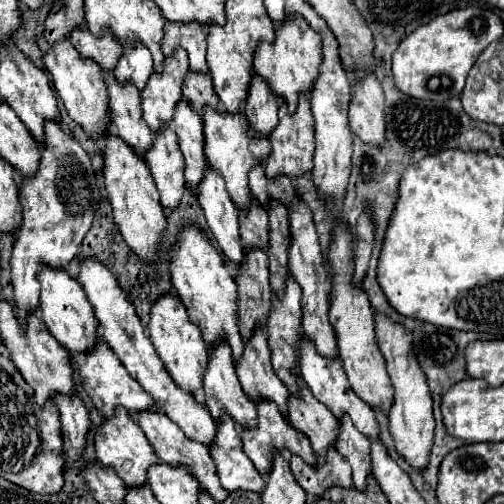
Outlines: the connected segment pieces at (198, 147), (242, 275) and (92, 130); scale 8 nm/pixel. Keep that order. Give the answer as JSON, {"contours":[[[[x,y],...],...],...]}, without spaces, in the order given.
{"contours":[[[[183,98],[175,106],[171,126],[179,138],[179,146],[187,162],[185,178],[195,194],[195,186],[199,178],[203,178],[203,168],[207,166],[205,154],[203,154],[203,120],[197,116],[191,102]]],[[[251,248],[243,252],[243,262],[239,264],[239,274],[235,276],[237,284],[237,326],[243,338],[249,338],[253,326],[257,322],[265,322],[265,314],[269,312],[271,300],[271,286],[269,286],[269,270],[267,270],[267,256],[263,248]]],[[[41,36],[37,40],[39,48],[43,50],[43,64],[45,70],[49,72],[53,86],[57,90],[57,94],[63,98],[65,102],[65,110],[67,114],[85,128],[85,132],[89,136],[97,136],[101,138],[105,134],[107,122],[109,122],[109,110],[107,110],[107,90],[103,84],[103,76],[101,76],[101,68],[93,58],[81,58],[81,54],[73,48],[71,40],[59,38],[55,44],[47,44],[45,38]]]]}

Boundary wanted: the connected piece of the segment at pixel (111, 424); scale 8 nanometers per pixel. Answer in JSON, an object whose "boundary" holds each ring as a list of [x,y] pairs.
{"boundary":[[[117,406],[117,410],[113,412],[113,416],[105,418],[97,428],[95,428],[95,452],[99,462],[103,462],[105,466],[111,466],[117,476],[127,484],[127,486],[141,486],[147,482],[147,468],[157,462],[157,456],[151,448],[151,444],[147,442],[143,430],[137,426],[137,422],[131,418],[131,414],[123,408]]]}

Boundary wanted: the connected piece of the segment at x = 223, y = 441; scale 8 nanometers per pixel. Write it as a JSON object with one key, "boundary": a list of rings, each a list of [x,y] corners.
{"boundary":[[[229,414],[219,416],[215,440],[209,446],[209,452],[215,462],[221,486],[225,490],[243,488],[243,490],[261,492],[261,486],[265,486],[265,480],[257,472],[253,462],[247,458],[247,454],[241,450],[237,424]]]}

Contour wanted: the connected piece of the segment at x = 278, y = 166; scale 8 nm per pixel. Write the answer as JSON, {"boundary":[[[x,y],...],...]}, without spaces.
{"boundary":[[[301,94],[297,110],[293,114],[287,110],[285,100],[279,98],[279,124],[269,134],[271,152],[265,158],[265,174],[269,174],[269,176],[287,174],[287,176],[297,178],[297,176],[305,174],[307,170],[311,170],[311,166],[313,166],[313,150],[315,150],[313,132],[315,132],[315,128],[313,128],[313,114],[311,114],[311,106],[309,106],[309,98],[305,94]]]}

